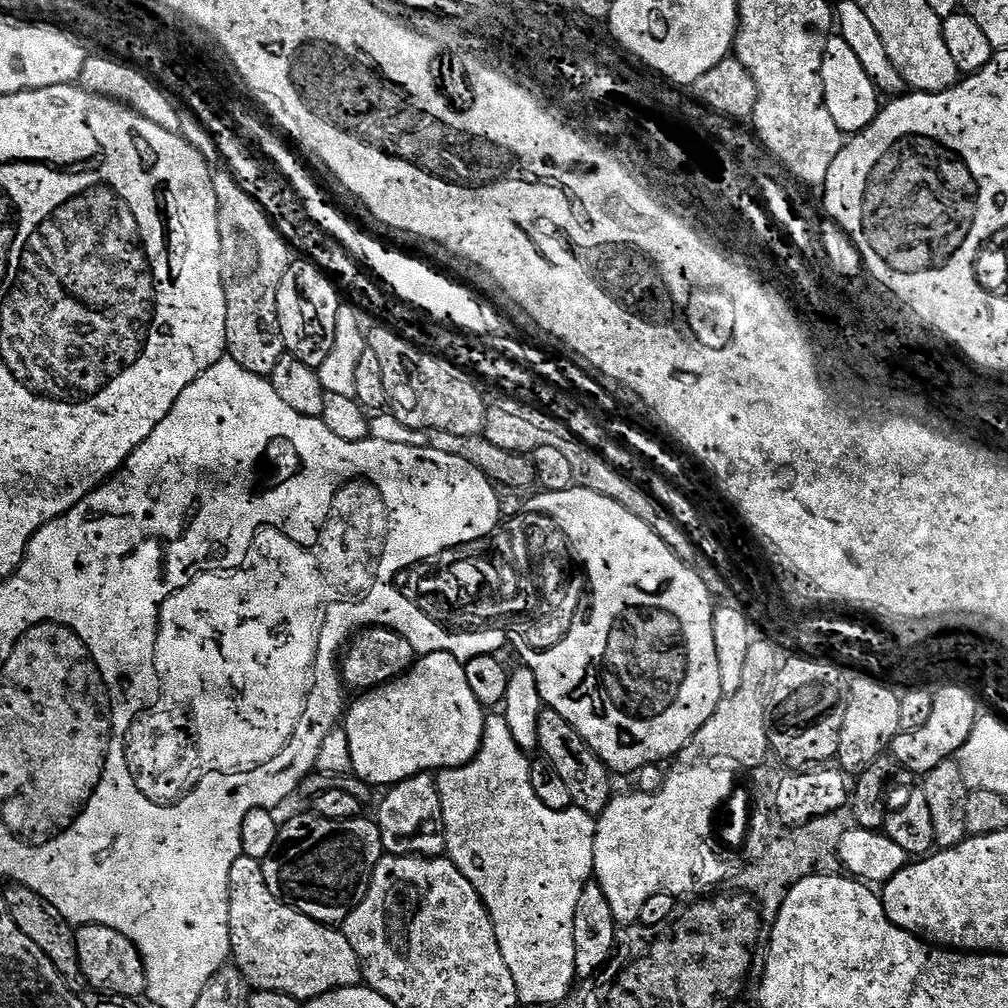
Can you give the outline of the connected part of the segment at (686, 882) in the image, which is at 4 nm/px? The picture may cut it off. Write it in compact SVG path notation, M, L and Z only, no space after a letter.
M688 762L685 768L680 768L677 772L669 771L666 775L664 785L656 792L644 793L639 790L632 790L629 796L620 796L620 794L613 795L612 799L608 801L606 810L600 813L596 820L596 837L594 838L594 880L599 884L600 889L606 894L606 900L610 902L610 910L614 910L614 918L617 925L627 926L635 924L640 919L640 911L642 906L646 906L646 901L654 898L654 894L667 891L671 896L680 898L683 897L683 892L691 893L693 888L698 883L698 873L696 874L696 855L700 852L700 847L704 844L704 839L708 835L712 836L714 832L714 825L712 826L712 819L717 818L721 811L721 797L728 793L730 785L730 772L727 767L718 768L700 768L695 762Z

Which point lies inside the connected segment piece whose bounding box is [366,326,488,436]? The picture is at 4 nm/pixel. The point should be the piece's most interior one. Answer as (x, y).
(429, 391)

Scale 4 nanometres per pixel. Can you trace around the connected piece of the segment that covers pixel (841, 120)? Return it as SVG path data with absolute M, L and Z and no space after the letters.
M832 34L824 42L824 61L822 62L822 86L826 98L826 110L830 110L830 118L838 122L840 132L858 134L874 118L882 107L882 96L876 83L866 74L862 62L858 62L858 54L850 47L850 42L839 34Z

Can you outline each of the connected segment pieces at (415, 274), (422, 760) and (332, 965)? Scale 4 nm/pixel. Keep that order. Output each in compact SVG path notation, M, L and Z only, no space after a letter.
M377 239L376 252L372 252L372 256L364 252L360 260L405 304L437 321L447 322L476 338L495 338L505 331L502 313L495 312L488 304L483 304L470 289L455 284L450 277L443 276L440 272L435 272L430 265L423 264L404 252L388 252L388 244L383 239Z
M429 652L421 655L404 675L389 684L379 684L365 691L347 705L342 727L350 742L352 772L373 786L391 786L411 776L432 774L437 770L468 764L484 742L486 708L474 698L462 661L449 652Z
M241 854L230 870L230 886L228 887L230 902L230 942L232 943L231 959L236 969L244 975L249 989L278 990L282 994L290 994L290 998L298 998L307 1002L318 998L335 988L354 988L361 983L362 973L360 959L344 937L339 927L319 924L297 908L291 908L285 900L281 900L270 890L264 877L264 866L261 861Z

